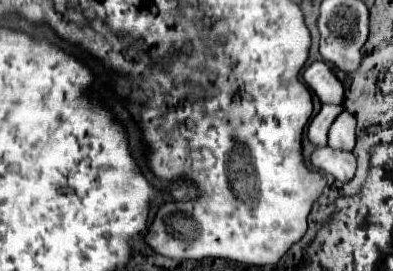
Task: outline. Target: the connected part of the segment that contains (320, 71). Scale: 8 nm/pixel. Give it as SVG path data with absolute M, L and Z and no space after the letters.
M313 62L311 66L307 66L307 70L303 72L303 80L313 88L321 102L339 104L345 98L345 88L327 62Z

